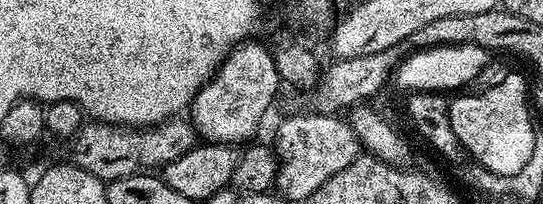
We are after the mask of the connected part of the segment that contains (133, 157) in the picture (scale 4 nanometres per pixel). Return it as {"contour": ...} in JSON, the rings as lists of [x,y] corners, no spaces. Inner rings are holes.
{"contour":[[[181,116],[169,118],[157,126],[148,128],[112,126],[110,122],[89,120],[68,139],[68,161],[74,166],[83,168],[83,172],[91,172],[91,176],[100,178],[102,182],[108,184],[117,178],[125,178],[128,174],[145,172],[153,168],[149,166],[164,168],[171,160],[179,160],[183,152],[198,145],[198,142],[192,121]]]}

